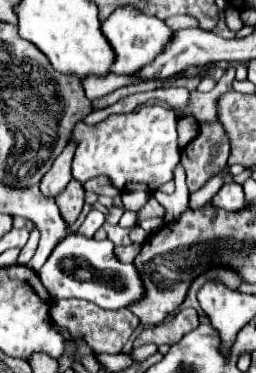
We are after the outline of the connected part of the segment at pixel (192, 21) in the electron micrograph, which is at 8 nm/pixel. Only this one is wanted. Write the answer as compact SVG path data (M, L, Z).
M172 16L172 18L166 20L166 24L172 26L172 30L178 30L178 28L196 28L198 26L196 18L192 18L192 16Z

